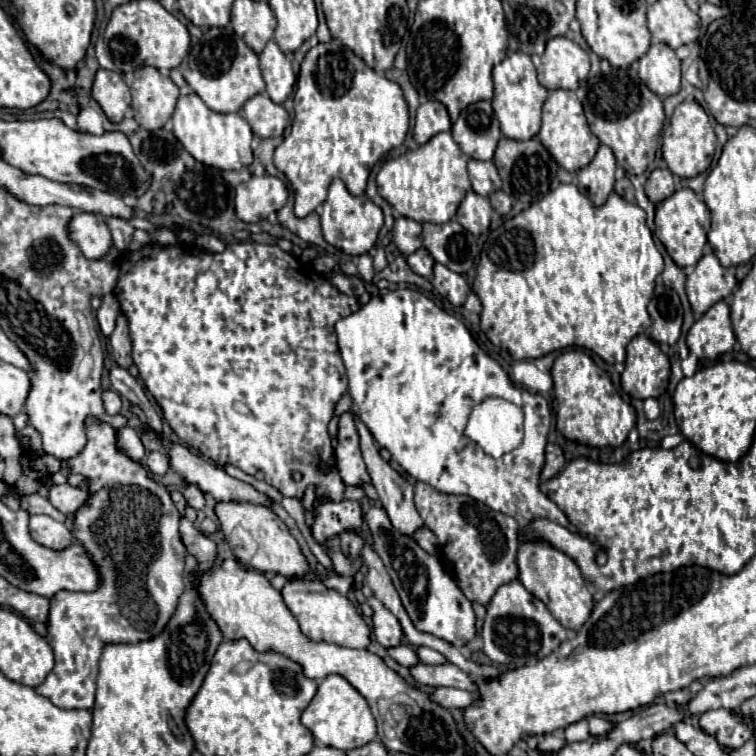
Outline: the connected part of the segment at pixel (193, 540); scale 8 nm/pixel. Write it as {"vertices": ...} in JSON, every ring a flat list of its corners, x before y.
{"vertices":[[181,518,179,532,181,532,181,540,183,540,187,552,197,556,197,566,201,570,209,570,215,560,215,554,217,554,215,542,209,536,201,534,187,518]]}

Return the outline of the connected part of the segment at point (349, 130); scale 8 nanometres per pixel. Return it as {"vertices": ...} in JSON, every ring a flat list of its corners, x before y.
{"vertices":[[333,38,327,44,317,44,307,52,305,60,301,62,301,70,297,74,293,100,294,116,291,132,275,148,273,164,287,176,295,192,295,214,299,218,317,210,317,206,325,202,327,188,333,178,341,178,351,194,355,196,363,194,373,164,385,152,399,146,409,130,409,108,403,98,401,86,369,68,357,54,353,54,337,38]]}

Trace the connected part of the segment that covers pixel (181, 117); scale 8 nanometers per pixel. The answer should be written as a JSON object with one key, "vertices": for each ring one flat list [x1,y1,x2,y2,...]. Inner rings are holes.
{"vertices":[[197,94,179,96,177,108,173,112,173,134,185,146,185,150,199,162,215,166,221,170,241,170,253,162,251,152,251,126,239,114,219,114,205,106]]}

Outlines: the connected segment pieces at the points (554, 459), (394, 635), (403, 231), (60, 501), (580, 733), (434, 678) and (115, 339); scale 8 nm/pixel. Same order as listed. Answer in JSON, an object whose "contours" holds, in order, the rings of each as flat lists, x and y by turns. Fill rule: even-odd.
{"contours":[[[547,444,547,450,545,450,545,468,541,472,541,480,551,480,555,478,565,466,565,454,561,450,561,446,557,444]],[[367,598,367,604,373,608,373,632,377,642,383,648,395,648,403,642,403,630,399,620,377,600,377,598]],[[399,216,395,220,395,226,393,226,393,242,399,248,399,252,403,252,405,256,413,254,417,248,423,246,423,242,421,242,421,224,411,220,411,218]],[[61,484,49,488,49,502,63,514,75,514,79,508,83,508,83,504,89,502,89,492,81,486]],[[587,718,579,720,579,722,573,722,565,728,565,738,569,742,583,742,587,740,591,734,589,734,589,726,587,726]],[[417,664,411,668,411,674,419,684,439,688,439,686,451,686,451,688,461,688,467,692,477,694,479,686,471,680,469,674,465,674,461,668,455,664,445,664,445,666,427,666,427,664]],[[119,312,119,318,117,318,117,326,109,338,109,344,111,344,111,354,115,358,115,362,121,366,121,368,129,368,131,366,131,338,129,338,129,322,125,318,125,314]]]}

